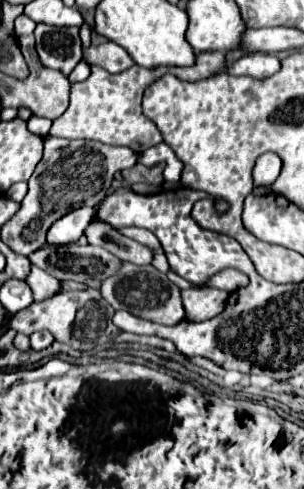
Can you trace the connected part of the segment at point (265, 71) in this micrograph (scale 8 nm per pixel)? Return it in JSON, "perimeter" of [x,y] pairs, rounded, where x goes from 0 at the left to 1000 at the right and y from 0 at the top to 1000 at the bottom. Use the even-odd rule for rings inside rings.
{"perimeter":[[[813,110],[813,115],[793,115],[780,127],[766,127],[747,139],[747,151],[826,155],[826,160],[865,164],[898,155],[911,139],[918,139],[918,119],[898,110]]]}

